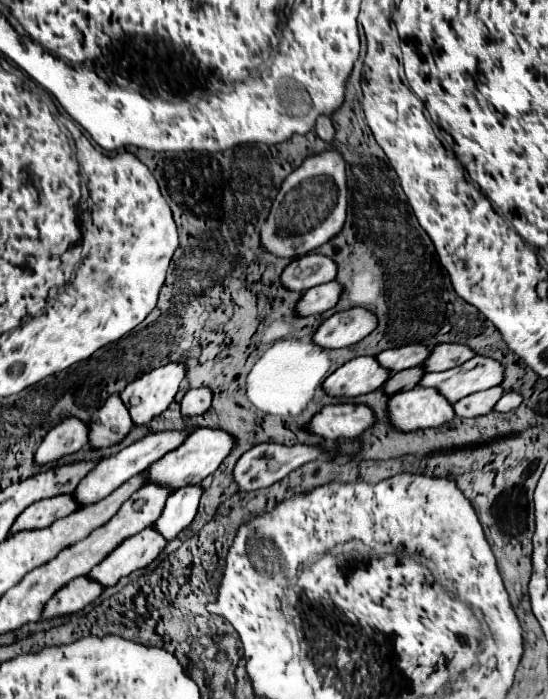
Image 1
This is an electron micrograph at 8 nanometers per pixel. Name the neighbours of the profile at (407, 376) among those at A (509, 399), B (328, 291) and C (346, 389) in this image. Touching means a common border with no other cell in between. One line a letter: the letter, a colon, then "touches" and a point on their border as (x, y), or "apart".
A: apart
B: apart
C: touches (386, 379)

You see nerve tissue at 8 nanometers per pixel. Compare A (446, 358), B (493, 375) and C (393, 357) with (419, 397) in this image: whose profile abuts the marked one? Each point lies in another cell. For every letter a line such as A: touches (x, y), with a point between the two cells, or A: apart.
A: apart
B: touches (437, 392)
C: apart

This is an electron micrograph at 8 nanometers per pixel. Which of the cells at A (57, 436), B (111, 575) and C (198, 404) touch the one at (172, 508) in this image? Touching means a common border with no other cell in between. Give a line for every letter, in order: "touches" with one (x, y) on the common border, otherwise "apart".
A: apart
B: touches (158, 533)
C: apart

